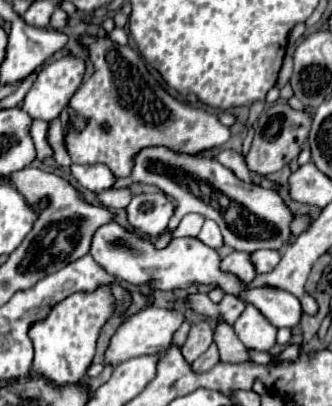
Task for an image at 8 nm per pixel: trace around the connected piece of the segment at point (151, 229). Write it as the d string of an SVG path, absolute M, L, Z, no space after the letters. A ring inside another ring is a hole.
M139 194L127 206L127 222L133 232L157 238L173 216L173 204L165 194Z

